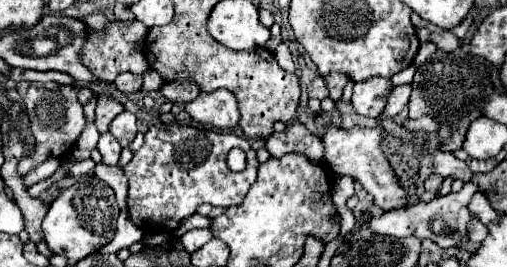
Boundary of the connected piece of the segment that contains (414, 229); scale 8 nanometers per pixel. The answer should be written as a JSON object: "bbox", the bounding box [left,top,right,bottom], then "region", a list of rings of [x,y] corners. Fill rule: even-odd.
{"bbox":[369,183,477,247],"region":[[[465,183],[459,193],[449,193],[445,197],[435,197],[429,203],[417,203],[417,205],[409,205],[409,207],[403,207],[403,209],[385,211],[383,215],[369,219],[369,229],[373,233],[387,235],[387,237],[415,235],[419,239],[431,239],[441,247],[455,247],[457,241],[465,239],[465,227],[467,227],[467,221],[471,217],[469,209],[467,209],[467,203],[469,203],[469,199],[473,197],[475,191],[477,191],[477,187],[473,183]]]}

